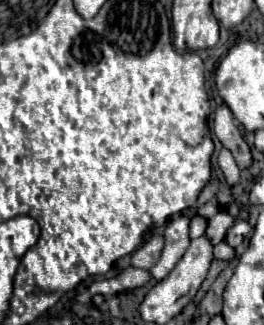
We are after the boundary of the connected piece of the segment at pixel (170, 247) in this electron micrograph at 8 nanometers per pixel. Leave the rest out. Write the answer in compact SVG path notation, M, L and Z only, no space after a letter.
M178 216L174 218L166 230L164 230L164 250L160 260L152 266L152 276L156 280L162 280L170 274L170 270L178 264L178 260L182 258L182 254L186 252L186 248L190 246L190 238L188 238L188 224L190 220L186 216Z

